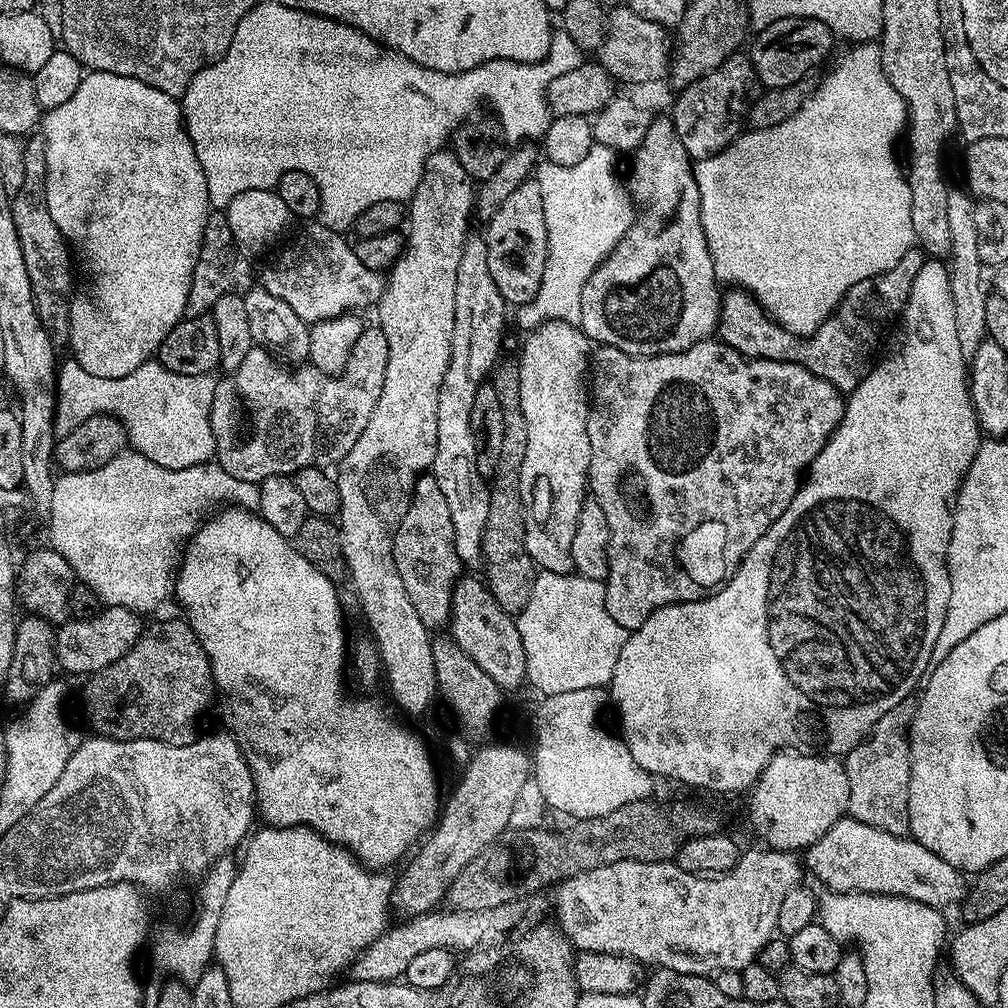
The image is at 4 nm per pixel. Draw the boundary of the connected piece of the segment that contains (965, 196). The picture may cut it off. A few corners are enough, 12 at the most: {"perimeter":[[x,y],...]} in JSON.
{"perimeter":[[946,198],[947,265],[958,346],[970,358],[988,336],[986,268],[976,204]]}

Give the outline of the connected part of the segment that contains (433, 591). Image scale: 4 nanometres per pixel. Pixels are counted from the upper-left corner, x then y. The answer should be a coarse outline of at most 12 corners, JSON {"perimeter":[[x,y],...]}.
{"perimeter":[[416,480],[394,534],[402,586],[430,630],[452,618],[462,565],[450,506]]}

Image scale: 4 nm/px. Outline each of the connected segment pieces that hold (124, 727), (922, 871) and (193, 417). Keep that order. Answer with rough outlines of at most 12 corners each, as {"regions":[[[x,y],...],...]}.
{"regions":[[[183,618],[145,627],[84,692],[111,740],[197,739],[214,697]],[[847,814],[802,860],[833,892],[941,910],[965,873]],[[158,362],[126,378],[58,368],[55,415],[95,416],[170,470],[216,455],[217,377]]]}

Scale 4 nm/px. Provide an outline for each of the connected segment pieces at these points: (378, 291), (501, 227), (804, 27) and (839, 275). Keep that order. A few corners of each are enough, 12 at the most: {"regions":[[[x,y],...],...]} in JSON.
{"regions":[[[319,222],[259,283],[309,326],[371,309],[385,277]],[[535,179],[486,226],[490,278],[509,305],[538,294],[548,261]],[[821,20],[759,29],[750,57],[765,89],[797,84],[832,52]],[[860,42],[694,164],[724,286],[813,336],[913,248]]]}

